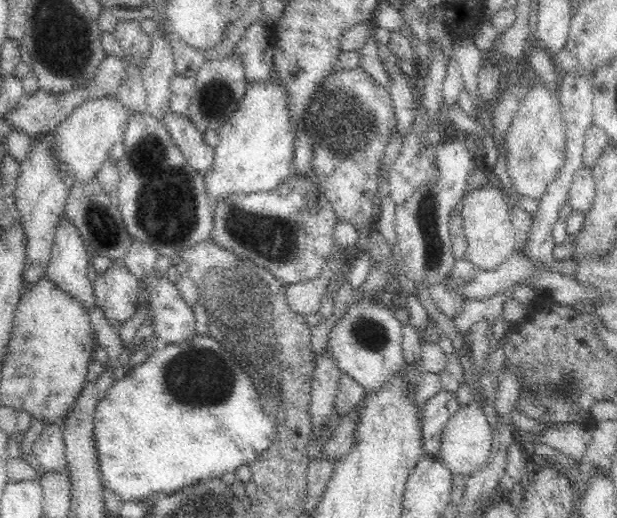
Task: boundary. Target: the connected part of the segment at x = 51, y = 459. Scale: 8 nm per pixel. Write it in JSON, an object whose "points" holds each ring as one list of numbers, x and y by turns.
{"points":[[47,425,32,447,44,474,63,473,66,470,65,444,60,425]]}

